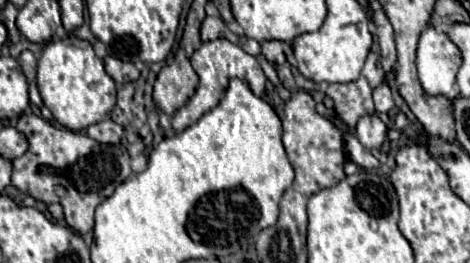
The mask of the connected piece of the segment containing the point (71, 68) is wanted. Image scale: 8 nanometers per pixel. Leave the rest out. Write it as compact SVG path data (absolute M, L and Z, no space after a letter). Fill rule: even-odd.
M74 35L50 41L44 47L38 61L38 89L54 119L70 131L82 131L88 125L100 123L116 105L116 85L106 73L104 61L88 41Z

